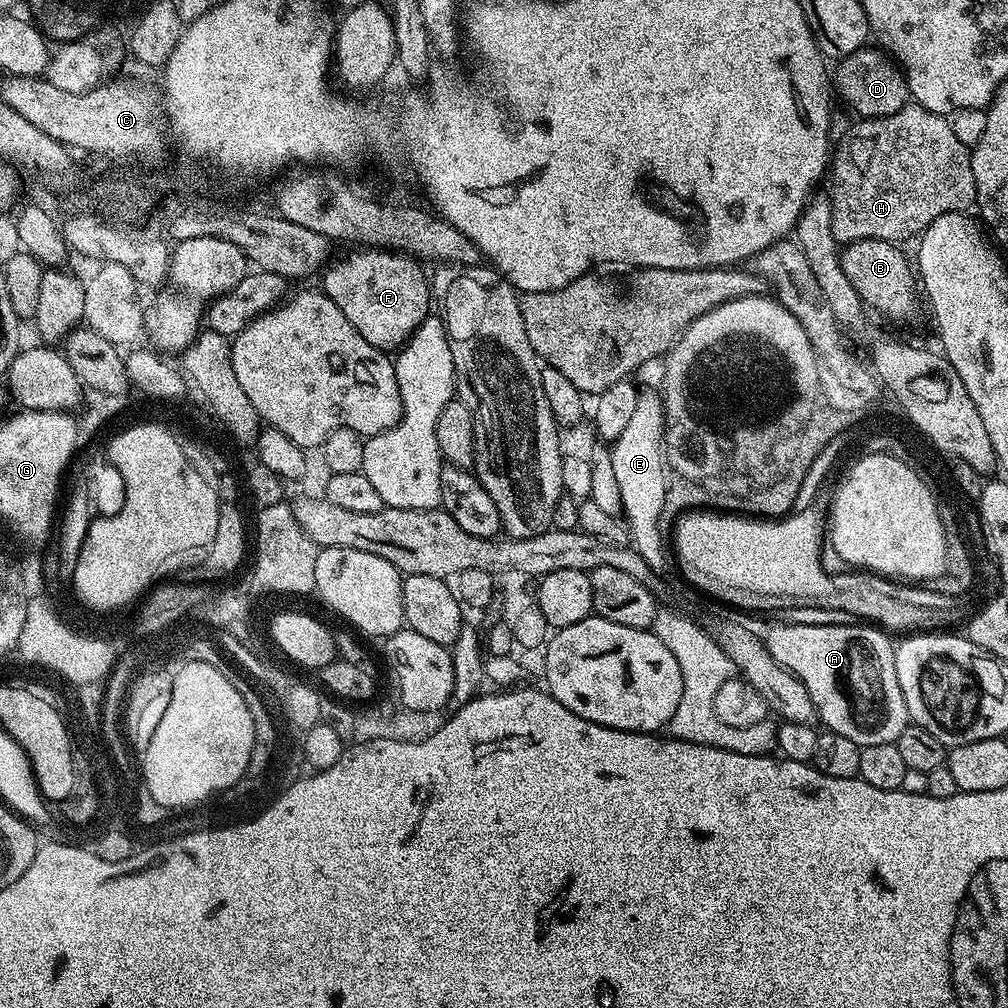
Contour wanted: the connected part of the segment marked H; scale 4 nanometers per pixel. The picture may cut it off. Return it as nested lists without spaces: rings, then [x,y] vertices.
[[[910,102],[898,114],[889,116],[874,116],[871,118],[860,118],[855,121],[857,124],[845,134],[835,145],[834,151],[830,157],[830,180],[832,176],[832,192],[834,200],[834,215],[832,217],[832,229],[837,238],[842,238],[845,245],[860,239],[882,239],[893,242],[902,242],[919,237],[924,229],[934,222],[944,212],[963,212],[971,209],[976,202],[976,187],[974,186],[974,170],[972,169],[972,153],[969,145],[964,145],[964,140],[951,128],[945,117],[939,116],[936,112],[926,110],[920,104]]]

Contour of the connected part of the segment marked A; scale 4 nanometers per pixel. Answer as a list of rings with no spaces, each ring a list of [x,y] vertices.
[[[779,622],[773,624],[774,626],[769,630],[768,636],[766,632],[766,643],[774,662],[778,662],[786,670],[790,670],[802,682],[802,686],[806,686],[806,690],[810,693],[810,698],[816,707],[819,723],[824,723],[823,727],[827,731],[842,734],[845,738],[850,738],[850,742],[859,744],[861,748],[878,746],[879,744],[894,744],[896,742],[898,734],[902,734],[902,730],[906,730],[910,721],[906,710],[906,698],[902,698],[902,686],[898,686],[896,649],[893,641],[888,641],[890,636],[887,631],[876,626],[869,626],[864,622],[853,622],[850,626],[798,626],[797,624],[782,624]]]

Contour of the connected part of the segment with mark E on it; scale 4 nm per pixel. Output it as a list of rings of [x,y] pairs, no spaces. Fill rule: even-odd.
[[[659,391],[640,392],[638,402],[634,406],[634,414],[630,422],[626,422],[626,430],[611,445],[612,461],[614,462],[614,475],[618,478],[618,490],[622,494],[622,516],[630,529],[630,540],[638,554],[646,558],[653,572],[663,573],[664,544],[666,548],[665,533],[660,531],[662,506],[666,498],[668,480],[666,479],[666,461],[664,459],[664,402]]]

